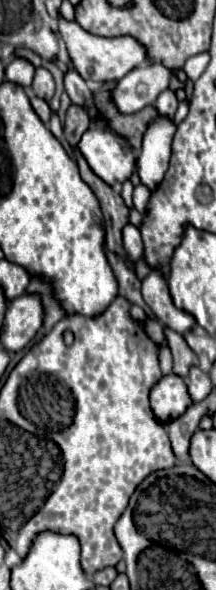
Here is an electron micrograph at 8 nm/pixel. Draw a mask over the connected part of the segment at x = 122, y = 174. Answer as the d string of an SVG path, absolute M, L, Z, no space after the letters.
M89 128L79 142L79 150L91 170L107 184L125 182L135 172L135 152L129 142L115 132Z

